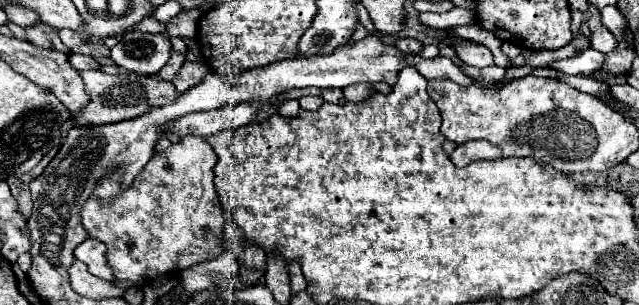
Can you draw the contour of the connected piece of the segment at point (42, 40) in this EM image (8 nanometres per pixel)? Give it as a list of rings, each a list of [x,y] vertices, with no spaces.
[[[35,23],[35,27],[27,27],[27,37],[25,37],[25,41],[29,41],[29,43],[35,45],[35,47],[53,49],[51,39],[49,39],[49,33],[51,33],[51,31],[55,31],[55,29],[49,27],[49,25],[43,25],[43,23]]]

